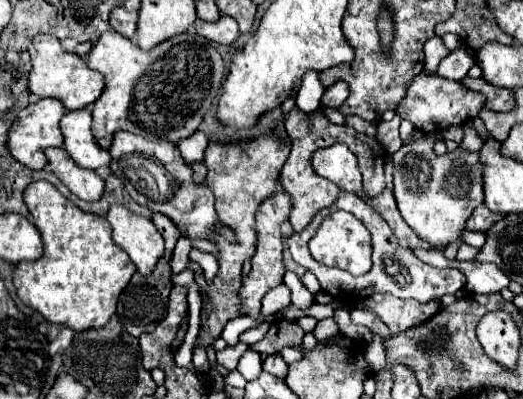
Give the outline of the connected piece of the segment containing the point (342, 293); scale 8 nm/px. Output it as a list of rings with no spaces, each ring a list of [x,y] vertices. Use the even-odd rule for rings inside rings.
[[[341,191],[341,195],[337,197],[337,201],[331,205],[331,207],[325,207],[321,209],[313,221],[301,231],[301,233],[293,233],[289,239],[289,249],[291,249],[291,257],[305,269],[309,269],[311,273],[315,273],[315,277],[319,279],[323,291],[327,291],[329,295],[337,297],[337,299],[351,299],[355,303],[359,301],[365,301],[369,295],[373,293],[391,293],[395,297],[405,297],[405,299],[415,299],[419,303],[429,303],[433,299],[441,299],[443,295],[447,293],[457,293],[459,289],[465,287],[465,275],[457,269],[435,269],[431,265],[425,265],[421,263],[409,249],[403,249],[399,247],[395,235],[391,233],[389,225],[357,195],[353,193],[345,193]],[[333,209],[343,209],[351,215],[355,215],[357,219],[361,219],[361,223],[367,227],[367,231],[371,233],[373,237],[373,267],[369,269],[369,273],[361,275],[361,277],[353,277],[351,273],[347,271],[341,271],[341,269],[333,269],[333,267],[325,267],[321,263],[317,263],[311,253],[309,253],[309,239],[313,235],[313,231],[317,231],[317,227],[321,225],[321,219],[325,219],[325,215],[329,215]]]

